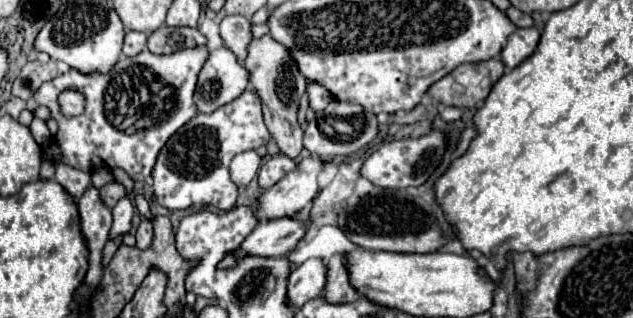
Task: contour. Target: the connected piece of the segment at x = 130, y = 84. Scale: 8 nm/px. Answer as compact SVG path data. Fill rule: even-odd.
M188 48L174 54L156 56L148 50L132 58L122 58L108 74L80 74L70 70L44 82L34 92L34 102L46 106L58 122L54 136L60 148L60 164L92 172L92 168L122 168L134 182L144 182L158 158L160 148L168 138L196 116L192 100L196 76L202 70L208 48ZM66 88L76 88L86 98L86 110L80 116L66 118L58 106L58 94Z

